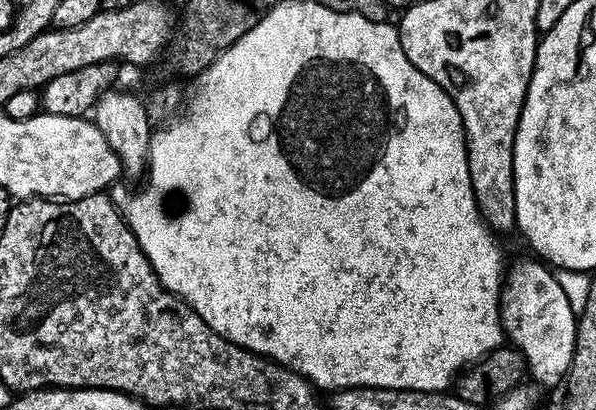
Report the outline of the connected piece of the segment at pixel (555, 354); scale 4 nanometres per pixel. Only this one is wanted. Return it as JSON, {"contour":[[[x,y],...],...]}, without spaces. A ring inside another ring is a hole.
{"contour":[[[541,261],[518,262],[514,267],[507,269],[504,274],[502,284],[502,328],[509,345],[515,350],[519,350],[526,358],[526,369],[529,377],[533,379],[539,387],[554,386],[558,381],[570,373],[572,356],[576,348],[576,328],[578,327],[578,314],[568,304],[568,296],[564,288],[558,282],[558,275],[549,265]]]}

